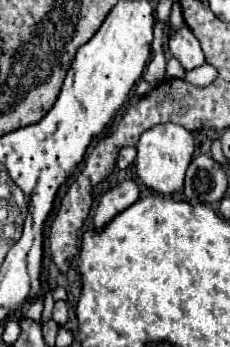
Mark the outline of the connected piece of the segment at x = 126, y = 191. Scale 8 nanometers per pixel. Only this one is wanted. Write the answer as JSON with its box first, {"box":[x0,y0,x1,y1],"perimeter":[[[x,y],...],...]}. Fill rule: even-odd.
{"box":[94,179,138,229],"perimeter":[[[126,179],[120,185],[108,189],[104,195],[100,195],[100,201],[94,213],[96,229],[102,229],[112,217],[116,217],[120,211],[124,211],[136,201],[138,201],[138,185],[132,179]]]}

